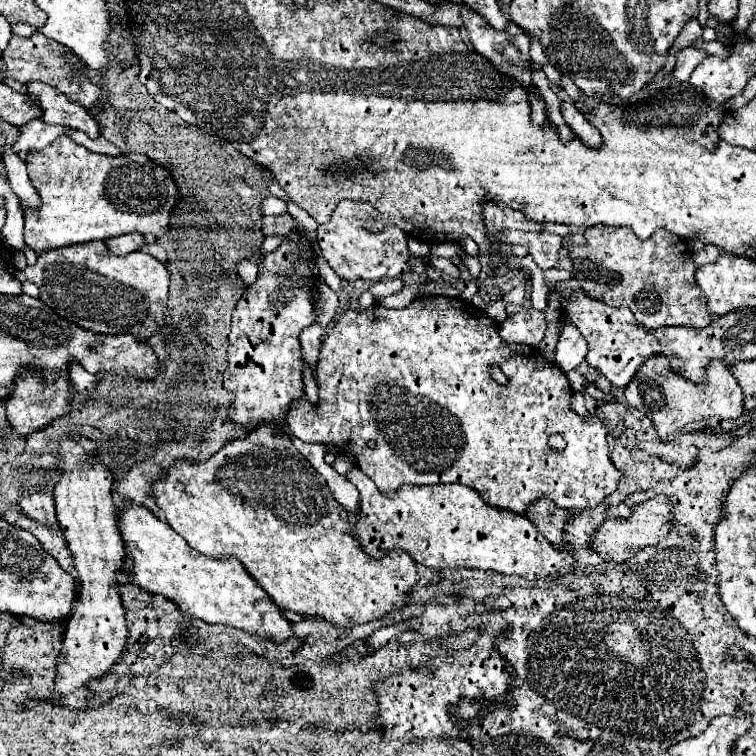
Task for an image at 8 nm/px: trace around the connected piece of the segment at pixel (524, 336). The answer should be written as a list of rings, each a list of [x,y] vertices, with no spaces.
[[[524,307],[520,313],[510,315],[500,325],[500,337],[508,343],[524,343],[536,347],[548,329],[544,311]]]

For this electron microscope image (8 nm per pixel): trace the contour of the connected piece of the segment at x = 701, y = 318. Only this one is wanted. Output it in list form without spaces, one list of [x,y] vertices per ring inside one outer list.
[[[596,225],[596,227],[586,229],[586,245],[584,247],[570,249],[570,259],[574,263],[574,277],[582,283],[582,289],[588,297],[600,299],[612,307],[632,309],[638,323],[644,325],[646,329],[678,327],[678,325],[702,329],[702,327],[710,325],[710,321],[712,321],[704,293],[700,291],[700,287],[694,279],[698,265],[692,261],[692,251],[688,247],[688,241],[680,239],[664,229],[654,233],[652,239],[642,241],[632,231],[628,231],[628,227]]]

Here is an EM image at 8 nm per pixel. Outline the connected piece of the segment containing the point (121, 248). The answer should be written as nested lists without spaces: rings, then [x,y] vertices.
[[[132,233],[132,235],[118,235],[118,237],[112,237],[112,239],[106,241],[108,249],[112,253],[116,253],[116,255],[128,255],[128,253],[132,253],[136,249],[142,249],[144,243],[146,243],[144,235],[136,235],[136,233]]]

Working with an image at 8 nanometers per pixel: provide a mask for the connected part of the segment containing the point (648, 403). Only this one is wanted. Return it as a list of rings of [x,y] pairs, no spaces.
[[[662,355],[650,357],[634,375],[634,379],[624,389],[626,401],[646,413],[658,429],[658,423],[694,423],[708,417],[718,419],[738,419],[744,413],[744,393],[736,383],[736,377],[730,375],[730,369],[720,361],[708,365],[708,385],[696,387],[688,379],[670,371],[668,359]]]

